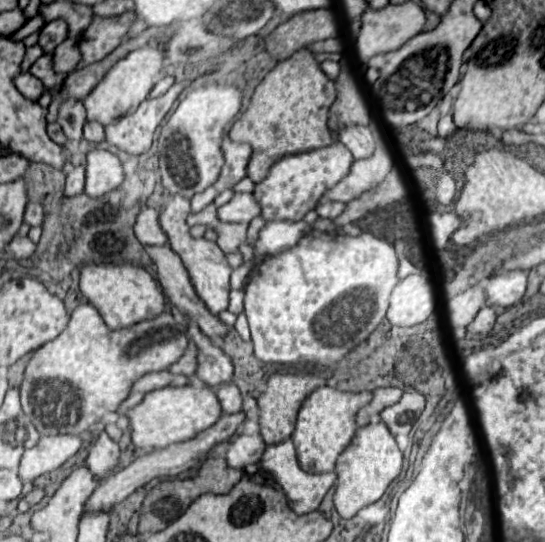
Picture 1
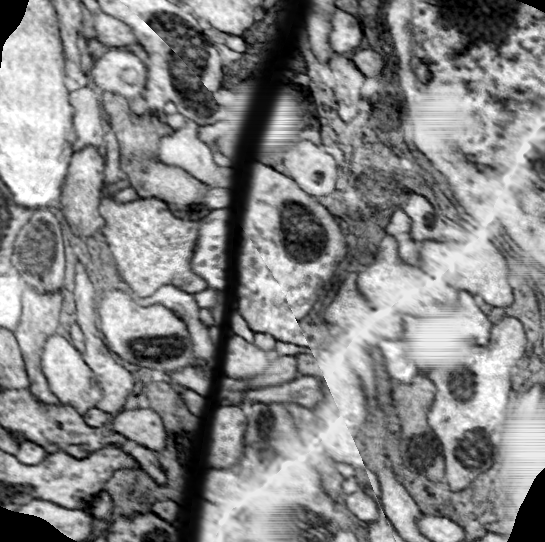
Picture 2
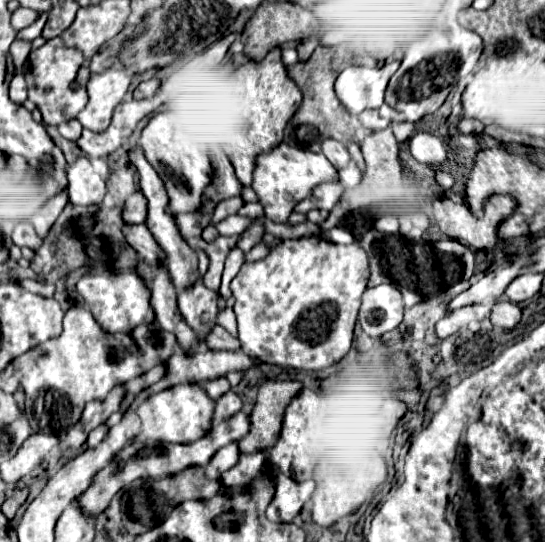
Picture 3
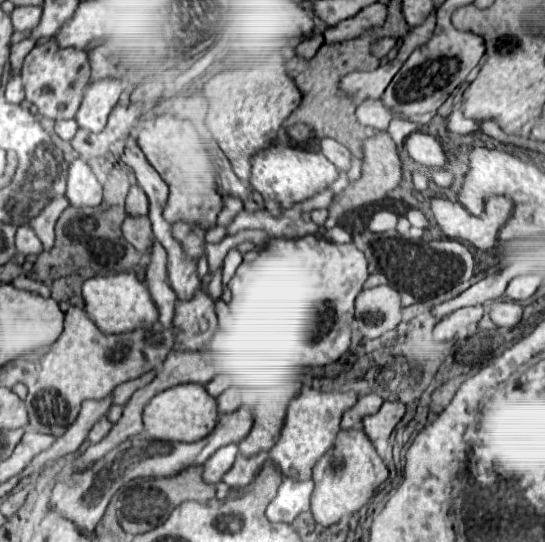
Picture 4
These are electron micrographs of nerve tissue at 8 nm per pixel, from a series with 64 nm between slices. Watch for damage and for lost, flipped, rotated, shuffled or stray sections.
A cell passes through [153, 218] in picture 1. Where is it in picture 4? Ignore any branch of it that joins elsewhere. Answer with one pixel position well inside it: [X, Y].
[137, 204]

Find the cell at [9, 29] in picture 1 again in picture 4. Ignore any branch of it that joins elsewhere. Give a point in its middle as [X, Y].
[24, 19]

